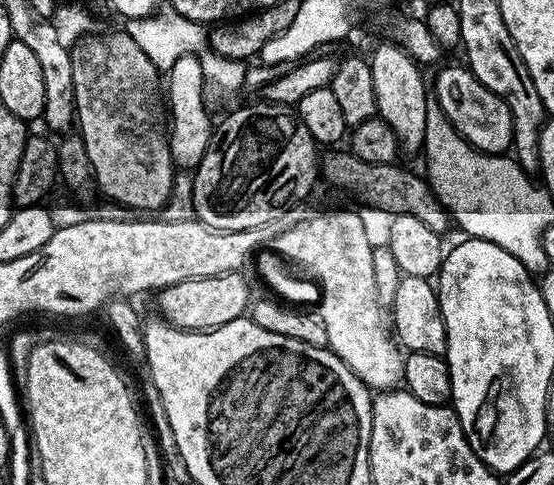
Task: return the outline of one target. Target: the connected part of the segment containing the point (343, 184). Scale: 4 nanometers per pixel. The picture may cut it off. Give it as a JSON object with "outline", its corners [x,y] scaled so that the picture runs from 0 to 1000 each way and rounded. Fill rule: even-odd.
{"outline":[[[594,305],[578,320],[576,359],[585,373],[588,367],[608,392],[632,392],[648,414],[690,433],[695,445],[749,445],[787,482],[805,480],[803,472],[814,466],[814,443],[758,357],[744,359],[724,338],[662,338],[662,330],[648,330],[628,307],[608,307],[616,305]]]}

